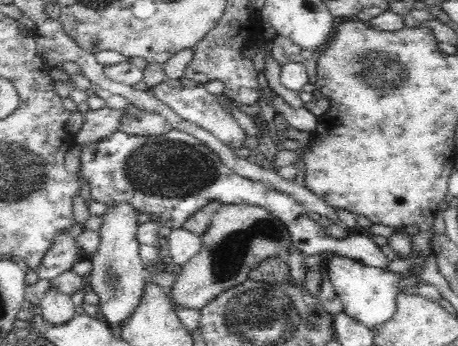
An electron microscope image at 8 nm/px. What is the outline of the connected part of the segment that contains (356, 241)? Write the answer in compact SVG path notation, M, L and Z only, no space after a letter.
M172 129L166 134L158 136L128 135L122 130L115 130L110 136L88 143L81 148L81 176L86 186L86 196L92 196L96 202L104 202L108 206L114 206L118 202L127 202L137 212L154 214L162 220L164 227L171 229L181 228L188 218L197 213L203 206L212 201L223 204L250 203L261 206L270 211L284 223L284 227L290 231L291 246L300 249L304 254L318 253L338 254L351 258L363 265L387 270L391 257L385 249L378 246L364 231L356 231L346 238L336 239L327 235L326 229L318 226L316 221L310 219L306 210L299 202L296 202L289 194L278 192L268 188L263 182L254 182L249 178L238 176L231 168L228 168L220 157L210 149L206 143L202 143L188 133Z

